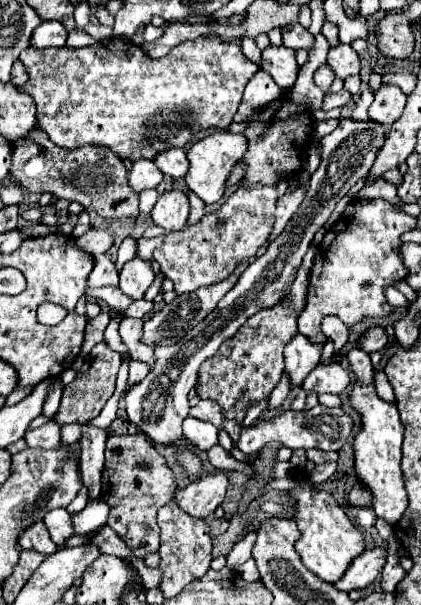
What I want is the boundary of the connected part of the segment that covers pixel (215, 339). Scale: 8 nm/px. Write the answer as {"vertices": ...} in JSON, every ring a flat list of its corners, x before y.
{"vertices":[[342,119,340,125,326,137,322,143,322,163,310,179,310,189,300,205,300,209,292,215,286,229,270,243,268,251,262,257,256,257,248,269,240,275,238,283,224,295,216,309,206,315,196,327,192,327,178,343,174,345,156,345,154,357,156,363,152,371,144,377,144,381,132,385,126,391,126,411,128,417,142,433,146,433,156,443,176,445,174,441,182,439,182,421,188,417,188,391,196,385,200,365,216,355,218,347,230,339,254,313,260,309,272,307,278,303,288,291,300,267,300,261,312,243,314,233,328,221,336,203,352,189,372,167,380,145,384,145,386,127,376,121,354,121]]}

